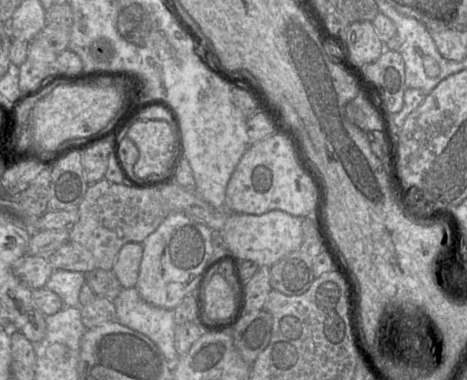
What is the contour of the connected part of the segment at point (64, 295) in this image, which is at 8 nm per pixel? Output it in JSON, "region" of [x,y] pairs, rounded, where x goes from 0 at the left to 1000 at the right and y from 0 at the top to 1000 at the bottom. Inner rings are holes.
{"region":[[[113,711],[94,758],[120,771],[137,808],[169,808],[169,771],[182,745],[176,716]]]}

